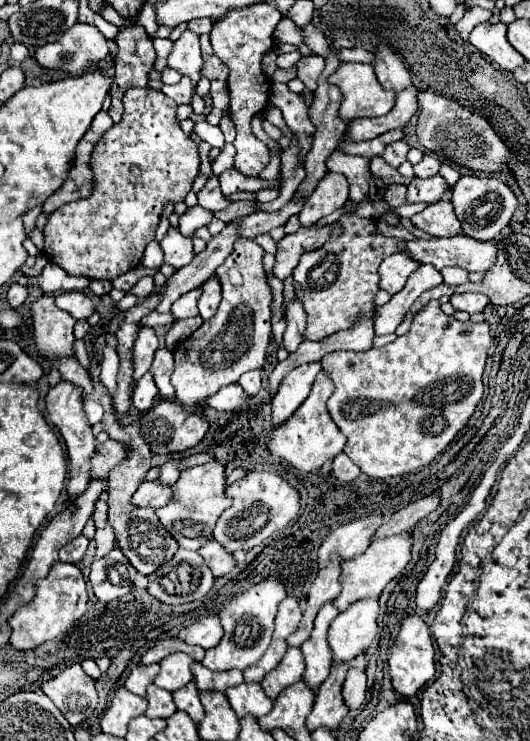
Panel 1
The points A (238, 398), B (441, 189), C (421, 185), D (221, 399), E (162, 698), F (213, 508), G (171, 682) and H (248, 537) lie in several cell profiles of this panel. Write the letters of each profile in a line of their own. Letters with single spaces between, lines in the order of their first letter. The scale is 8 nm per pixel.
A D
B C
E
F
G
H

